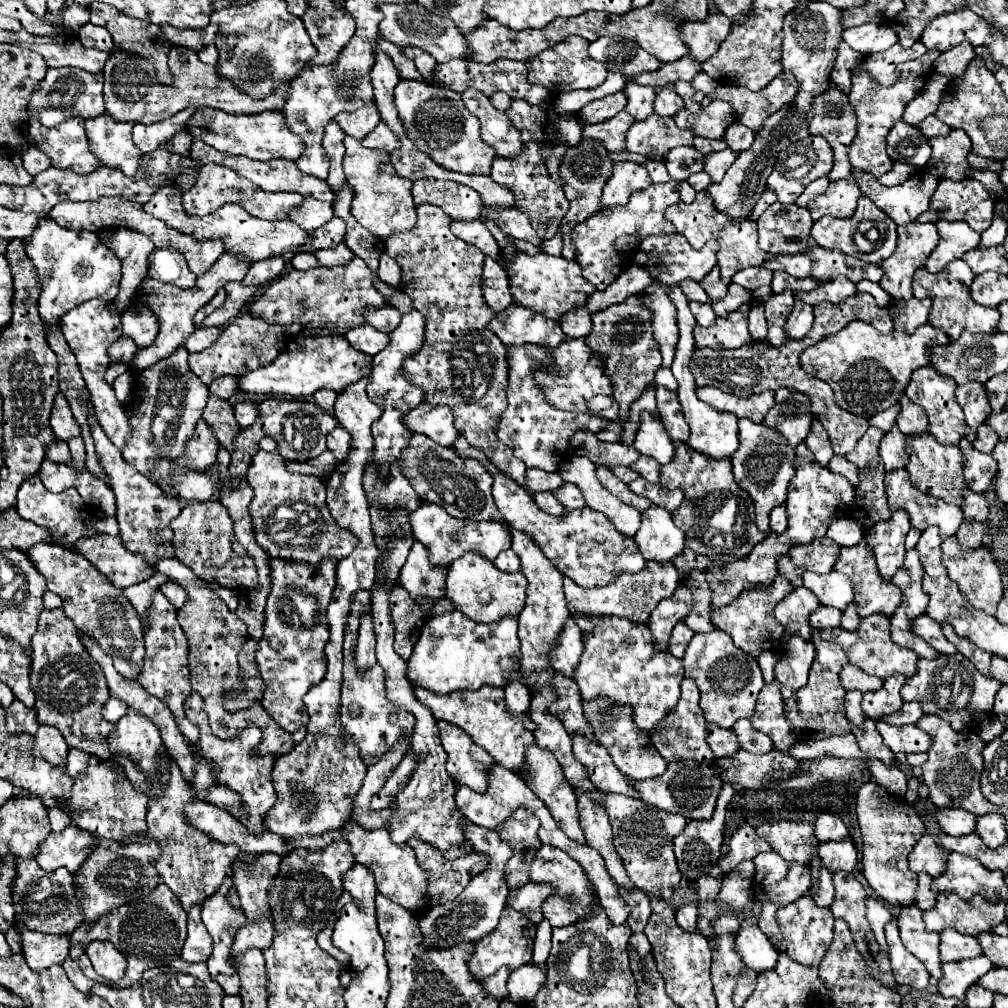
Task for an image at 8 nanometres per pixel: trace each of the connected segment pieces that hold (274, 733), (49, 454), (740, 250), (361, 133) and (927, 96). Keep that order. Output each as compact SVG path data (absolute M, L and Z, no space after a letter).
M166 558L160 560L156 564L156 570L162 574L168 574L170 578L174 578L190 596L190 602L180 608L178 612L178 622L188 638L188 648L190 648L190 656L188 656L188 666L190 666L190 684L194 692L200 692L202 700L204 700L204 712L208 716L210 728L216 734L216 738L222 740L232 740L236 736L240 736L240 732L244 730L244 724L256 724L262 732L264 732L264 740L260 744L260 752L256 752L256 756L282 756L292 752L294 748L294 740L288 732L284 732L274 720L272 716L260 706L260 702L252 704L248 710L242 712L226 712L222 706L222 694L240 688L240 668L238 668L238 652L242 648L242 644L248 640L244 622L236 616L236 612L230 612L228 606L208 588L198 586L198 576L184 566L182 562L174 560L174 558Z
M54 440L54 442L48 444L48 448L46 448L46 458L52 460L52 462L68 462L68 460L70 460L68 444L66 444L66 442L60 442L60 440Z
M698 192L696 200L692 204L676 202L672 208L666 212L666 220L670 220L676 228L678 234L686 236L686 240L692 244L692 248L702 248L710 238L718 240L720 250L718 250L718 266L720 266L720 278L724 284L730 284L730 278L748 266L762 266L762 262L768 258L766 252L758 248L758 232L756 232L756 222L744 218L744 220L732 220L724 216L722 212L716 212L712 198L708 192Z
M370 102L370 104L366 104L364 108L360 108L360 110L356 110L356 112L342 112L342 114L336 116L334 120L336 120L336 124L340 124L340 128L342 128L348 136L352 136L352 138L356 138L356 140L364 140L366 134L378 124L380 116L378 116L376 104Z
M934 74L930 78L930 82L926 84L926 88L906 106L906 112L902 116L902 120L910 126L916 126L920 124L926 116L934 114L936 108L938 108L938 102L946 90L946 84L948 84L948 78L946 76L940 76L940 74Z

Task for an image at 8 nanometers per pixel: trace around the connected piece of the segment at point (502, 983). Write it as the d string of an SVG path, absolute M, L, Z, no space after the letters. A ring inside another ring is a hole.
M502 968L498 974L494 974L494 976L486 978L486 980L482 980L484 990L486 990L490 996L494 996L494 998L500 998L500 1000L508 998L508 992L506 992L506 980L508 980L508 974L510 974L510 972L508 972L506 968Z

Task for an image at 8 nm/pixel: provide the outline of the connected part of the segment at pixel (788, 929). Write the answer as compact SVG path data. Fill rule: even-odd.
M802 896L796 902L778 908L776 920L778 920L778 926L780 926L782 934L780 934L780 942L776 942L774 948L782 954L788 954L788 958L792 958L798 964L818 966L820 960L824 958L828 946L832 944L832 934L834 934L832 912L828 908L816 906L816 902L812 898Z

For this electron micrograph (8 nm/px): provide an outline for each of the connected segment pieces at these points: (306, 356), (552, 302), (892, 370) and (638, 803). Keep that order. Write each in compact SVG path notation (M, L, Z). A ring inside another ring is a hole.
M320 336L308 338L308 344L294 344L292 350L282 352L272 364L242 376L240 390L250 394L268 394L282 398L308 398L320 388L330 388L340 394L344 388L348 388L348 384L370 376L370 370L372 356L354 350L346 336Z
M518 250L516 260L512 260L512 264L504 264L500 256L496 258L496 262L504 266L508 274L512 302L516 302L518 306L530 308L534 312L540 312L550 320L560 320L560 316L566 314L568 310L584 306L588 296L596 290L592 284L588 284L582 278L582 268L574 260L566 260L562 256L550 256L550 254L528 256Z
M854 320L840 332L830 334L806 348L800 356L800 364L808 374L832 386L836 404L842 410L870 418L900 400L908 386L910 374L922 366L928 366L930 348L936 344L948 344L948 334L930 324L920 326L914 334L904 334L900 330L884 334L866 322Z
M604 794L604 806L608 808L608 816L612 820L616 852L620 854L630 880L636 884L636 888L670 900L682 880L676 866L672 840L684 830L688 818L682 814L668 814L644 804L642 800L622 794Z

